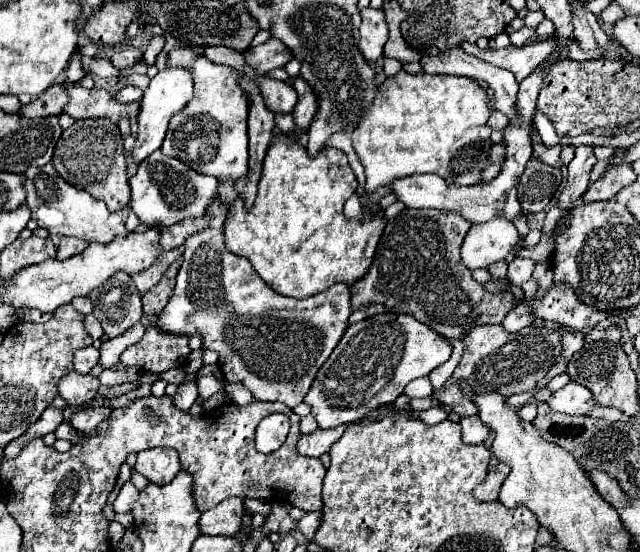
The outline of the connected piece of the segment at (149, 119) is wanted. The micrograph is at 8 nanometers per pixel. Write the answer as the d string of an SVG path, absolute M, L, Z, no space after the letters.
M164 68L162 72L158 72L148 90L144 92L144 98L140 102L140 116L138 116L138 138L134 144L134 160L140 164L146 156L150 156L154 150L158 150L162 146L162 138L166 136L170 118L174 114L180 114L186 104L190 102L190 98L194 98L194 82L190 78L190 70L182 70L182 68Z

